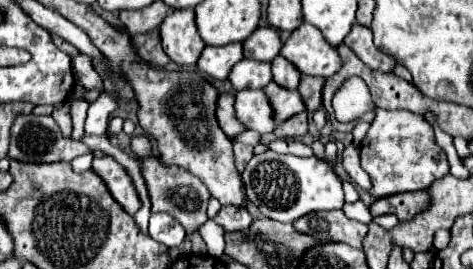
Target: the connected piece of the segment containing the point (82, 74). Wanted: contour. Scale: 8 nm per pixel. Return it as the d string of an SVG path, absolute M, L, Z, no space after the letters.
M79 53L75 59L73 59L73 75L75 75L75 81L81 83L85 89L93 89L97 85L103 87L103 77L95 71L91 59L83 53Z

